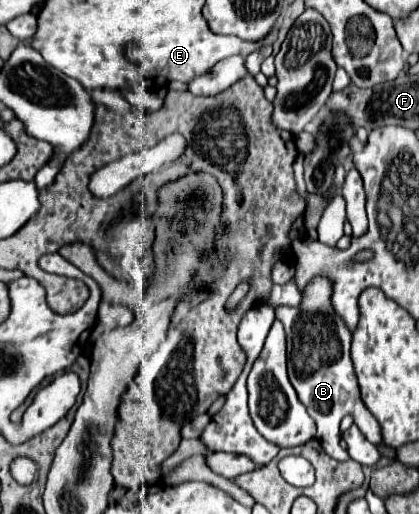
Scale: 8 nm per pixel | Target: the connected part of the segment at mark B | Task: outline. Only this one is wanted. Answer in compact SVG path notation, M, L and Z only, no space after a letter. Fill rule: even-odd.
M312 280L306 294L302 296L304 300L300 308L292 308L292 306L276 308L276 316L278 320L282 320L288 338L288 376L292 386L298 392L298 398L308 408L310 416L318 426L316 438L324 446L324 452L338 462L346 462L350 460L350 454L340 446L342 416L352 414L354 424L374 446L384 446L382 428L360 400L360 390L350 360L352 334L330 308L330 282Z

